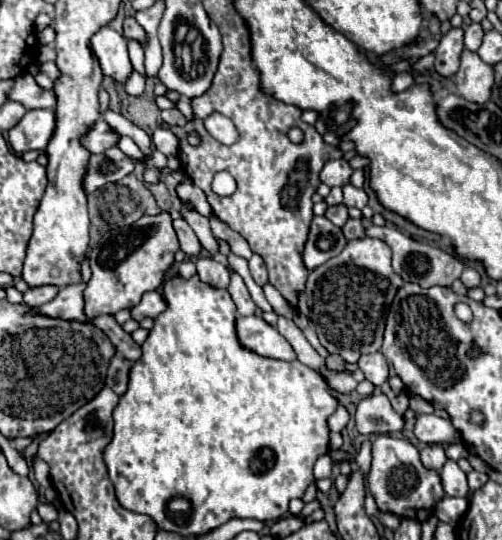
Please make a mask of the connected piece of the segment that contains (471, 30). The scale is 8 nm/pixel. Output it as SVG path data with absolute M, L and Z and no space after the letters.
M472 22L466 30L464 30L464 42L466 42L466 50L470 52L476 52L482 44L482 38L484 38L484 30L480 24Z

